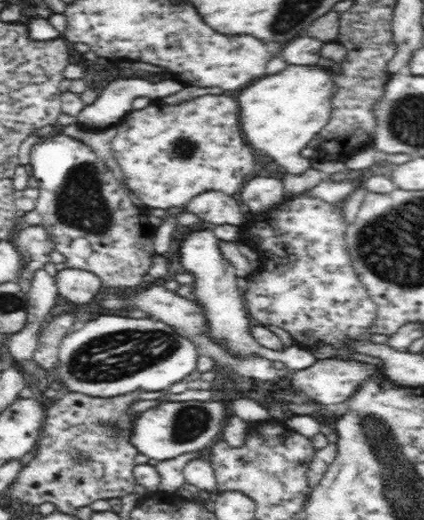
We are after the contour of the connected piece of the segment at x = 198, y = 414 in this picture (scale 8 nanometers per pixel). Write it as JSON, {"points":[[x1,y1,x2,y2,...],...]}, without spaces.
{"points":[[176,401,176,403,162,402,140,413,140,423,136,423,136,433,130,435,131,443,136,446,136,450,150,459,165,461,176,457,187,455,188,453,202,452,205,447,210,448,214,439,220,435,220,427,224,425,224,419,228,415,228,407,220,401]]}

